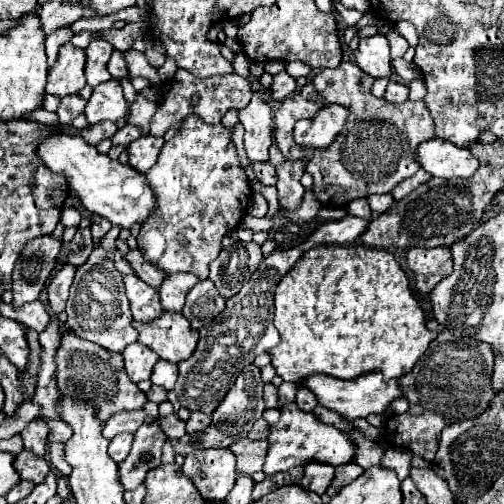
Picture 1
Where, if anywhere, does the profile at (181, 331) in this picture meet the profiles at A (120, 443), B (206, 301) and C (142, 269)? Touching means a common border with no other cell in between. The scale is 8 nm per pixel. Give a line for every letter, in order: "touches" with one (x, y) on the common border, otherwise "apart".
A: apart
B: touches (189, 321)
C: apart

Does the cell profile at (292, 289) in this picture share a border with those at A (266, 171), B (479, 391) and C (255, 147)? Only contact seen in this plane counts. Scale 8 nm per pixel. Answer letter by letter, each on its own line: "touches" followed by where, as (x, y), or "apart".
A: apart
B: touches (425, 350)
C: apart

